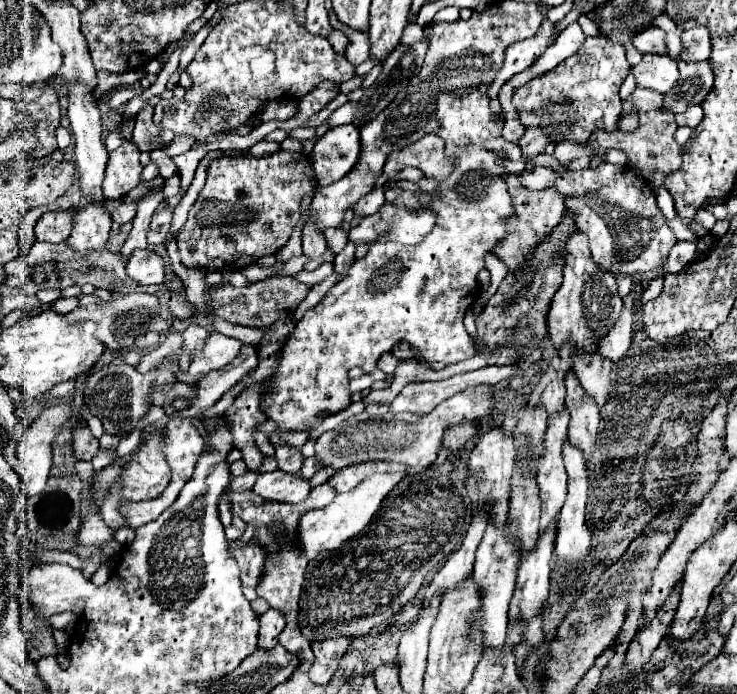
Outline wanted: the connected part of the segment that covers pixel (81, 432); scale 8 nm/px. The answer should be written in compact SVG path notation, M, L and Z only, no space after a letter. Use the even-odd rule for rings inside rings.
M82 426L74 432L74 442L72 444L74 444L76 458L80 458L80 460L92 460L94 454L98 452L98 448L100 448L98 440L90 434L88 426Z

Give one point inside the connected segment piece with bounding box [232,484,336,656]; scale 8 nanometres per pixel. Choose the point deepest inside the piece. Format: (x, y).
(275, 523)

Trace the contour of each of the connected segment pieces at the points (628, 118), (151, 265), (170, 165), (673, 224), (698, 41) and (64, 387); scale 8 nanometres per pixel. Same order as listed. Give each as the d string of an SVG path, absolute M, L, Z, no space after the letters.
M630 108L630 112L622 112L616 124L622 132L634 132L638 128L638 110Z
M134 250L126 264L126 276L136 284L162 284L164 282L164 262L158 254L148 250Z
M154 150L154 152L150 152L150 160L156 164L158 174L160 174L164 180L170 178L170 176L176 172L176 164L174 164L162 150Z
M674 218L674 220L670 220L668 222L668 226L674 230L674 236L676 236L676 240L678 242L682 242L682 240L690 240L690 242L694 242L696 238L694 238L694 234L678 220L678 218Z
M692 26L682 32L682 50L678 60L682 62L702 62L710 58L712 38L704 26Z
M72 379L58 383L58 386L54 386L54 388L50 390L50 394L52 394L52 396L58 396L58 398L70 395L74 390L75 381L75 379Z

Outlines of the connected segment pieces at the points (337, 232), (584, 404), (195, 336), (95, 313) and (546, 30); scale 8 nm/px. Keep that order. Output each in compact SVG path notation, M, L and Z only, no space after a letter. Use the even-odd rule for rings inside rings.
M326 228L324 230L324 237L327 243L327 246L330 246L336 254L346 246L348 242L348 234L346 230L340 230L340 228ZM334 232L334 234L332 234Z
M570 370L566 374L566 406L570 410L570 426L568 438L574 446L578 446L586 458L590 458L596 450L596 432L600 424L598 406L586 390L582 388L576 374Z
M196 324L190 325L184 330L184 350L194 352L196 348L204 346L204 340L206 340L208 334L210 334L210 332L208 332L206 328L202 328L202 326L197 327Z
M126 294L120 300L110 300L110 302L98 302L98 304L90 304L90 306L78 306L74 312L66 314L66 320L70 320L70 324L74 322L86 322L92 320L96 322L98 330L96 336L98 340L112 352L118 350L128 350L138 334L144 334L146 330L156 330L156 332L166 332L172 324L172 314L168 312L166 306L162 306L158 302L156 296L150 294Z
M544 20L538 34L521 42L514 42L514 46L508 46L506 58L504 58L498 74L494 76L494 82L490 82L490 98L496 98L500 88L504 86L504 82L508 82L514 74L530 68L538 60L538 56L544 54L548 48L548 42L552 38L552 30L554 30L552 22Z

